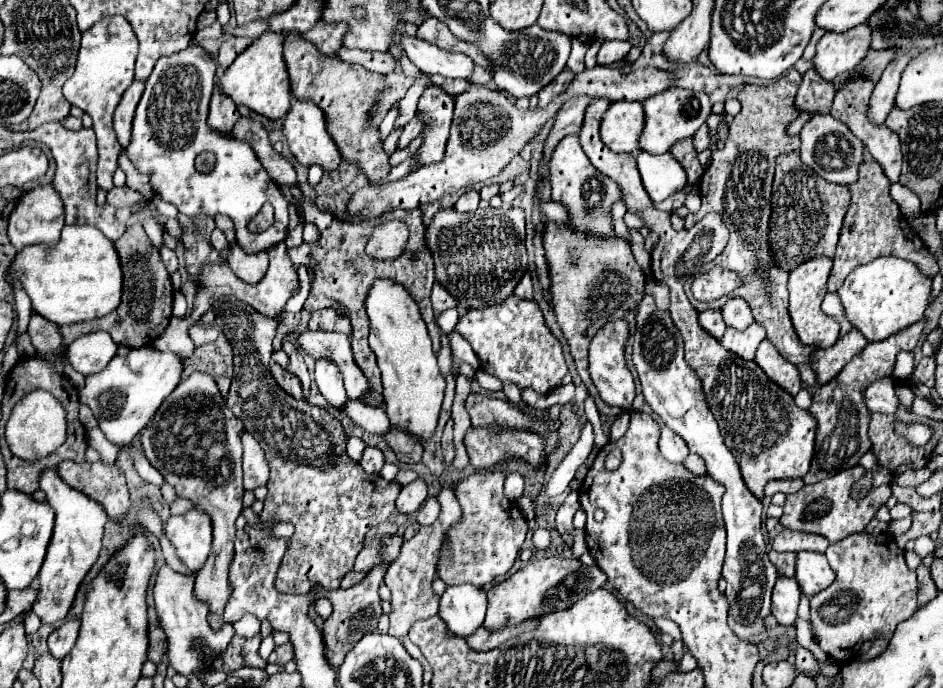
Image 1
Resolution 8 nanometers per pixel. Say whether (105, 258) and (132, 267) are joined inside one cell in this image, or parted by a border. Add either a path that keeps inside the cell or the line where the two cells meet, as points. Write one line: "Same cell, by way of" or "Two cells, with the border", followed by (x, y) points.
Two cells, with the border (63, 326), (101, 318), (110, 312), (116, 311), (116, 308), (120, 305), (123, 294), (123, 272), (120, 266), (120, 257), (114, 243)

